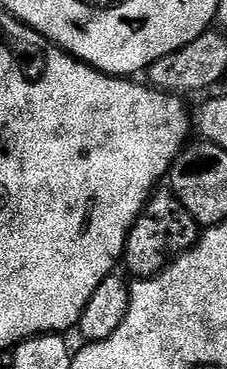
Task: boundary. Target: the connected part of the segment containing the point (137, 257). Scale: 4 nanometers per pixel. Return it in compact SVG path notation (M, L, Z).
M159 190L148 199L143 213L129 230L127 245L123 247L123 260L135 278L150 278L163 271L182 252L195 247L201 235L198 222L190 217L181 202L170 190Z

